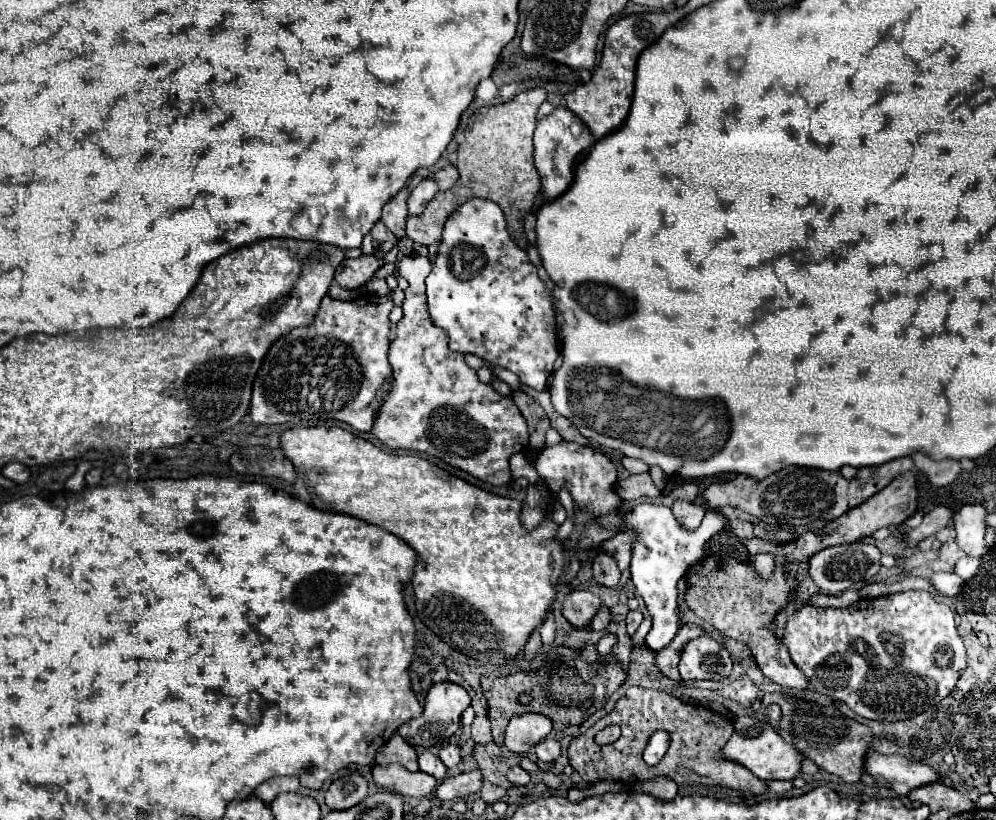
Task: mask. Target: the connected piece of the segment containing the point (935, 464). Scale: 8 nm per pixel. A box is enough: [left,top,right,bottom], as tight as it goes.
[912,454,962,488]

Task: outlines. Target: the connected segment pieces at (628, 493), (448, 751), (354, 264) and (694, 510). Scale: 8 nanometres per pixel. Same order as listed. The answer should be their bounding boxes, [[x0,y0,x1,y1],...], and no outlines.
[[616,474,660,502],[440,744,460,768],[336,254,382,290],[672,500,706,530]]

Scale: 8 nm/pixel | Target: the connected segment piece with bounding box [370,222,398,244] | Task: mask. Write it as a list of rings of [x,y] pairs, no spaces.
[[[378,222],[374,228],[372,228],[372,238],[378,242],[378,244],[382,244],[382,242],[388,242],[388,244],[396,244],[398,242],[398,238],[390,232],[390,230],[386,230],[386,226],[384,226],[384,222]]]

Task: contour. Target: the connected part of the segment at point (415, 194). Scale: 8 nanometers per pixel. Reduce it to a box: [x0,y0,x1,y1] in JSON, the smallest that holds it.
[408,178,438,216]

